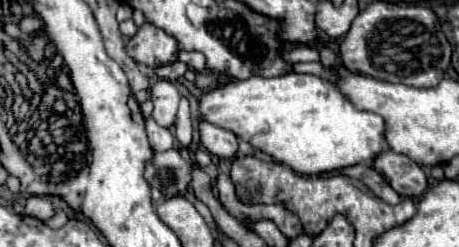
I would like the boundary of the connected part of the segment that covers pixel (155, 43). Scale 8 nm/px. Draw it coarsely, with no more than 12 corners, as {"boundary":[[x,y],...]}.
{"boundary":[[152,23],[138,27],[126,53],[148,67],[174,63],[176,41]]}

